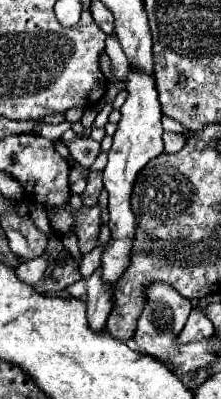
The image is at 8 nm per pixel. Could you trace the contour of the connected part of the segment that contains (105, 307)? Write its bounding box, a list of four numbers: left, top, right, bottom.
[67,270,113,330]

